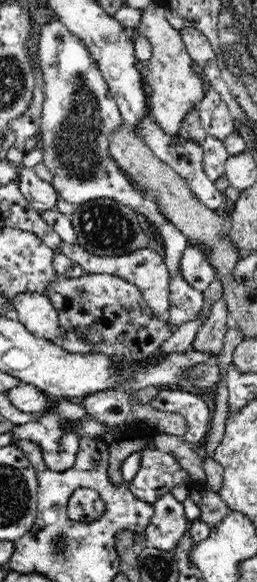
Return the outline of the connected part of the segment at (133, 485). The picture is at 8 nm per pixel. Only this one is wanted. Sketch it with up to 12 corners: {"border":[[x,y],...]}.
{"border":[[151,446],[128,483],[139,500],[153,504],[191,475],[173,456]]}

